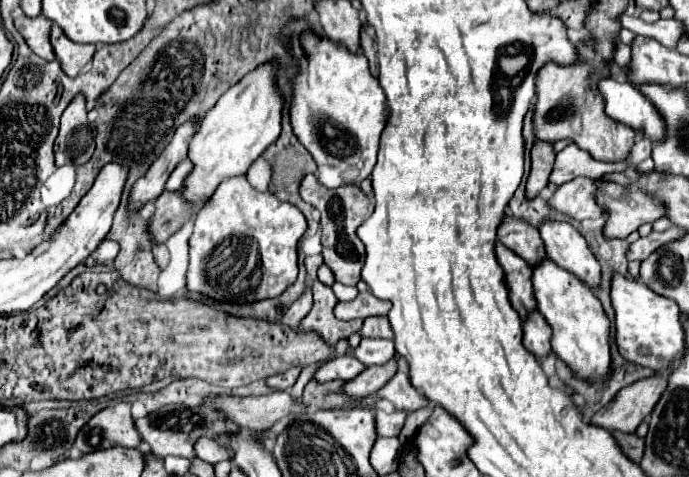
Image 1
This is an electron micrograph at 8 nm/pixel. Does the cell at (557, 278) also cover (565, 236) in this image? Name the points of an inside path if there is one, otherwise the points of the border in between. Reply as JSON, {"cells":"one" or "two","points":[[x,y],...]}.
{"cells":"two","points":[[547,258],[557,263],[558,267],[575,275],[596,293]]}

